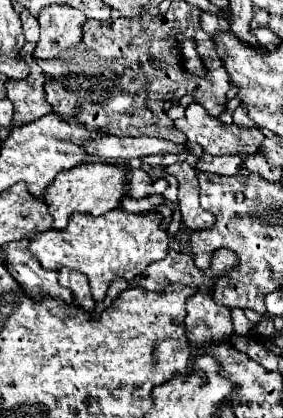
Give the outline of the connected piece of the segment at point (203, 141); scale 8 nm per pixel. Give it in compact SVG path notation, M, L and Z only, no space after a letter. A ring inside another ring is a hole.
M199 103L187 105L185 117L177 119L175 127L183 131L191 143L199 143L209 155L257 153L263 143L259 127L225 125L221 119L211 117Z

